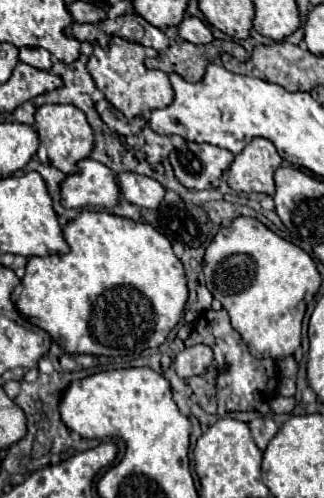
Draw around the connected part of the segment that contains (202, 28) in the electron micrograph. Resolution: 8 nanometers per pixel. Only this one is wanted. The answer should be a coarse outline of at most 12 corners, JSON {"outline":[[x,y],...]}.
{"outline":[[186,16],[180,24],[180,36],[192,44],[214,40],[206,22]]}

